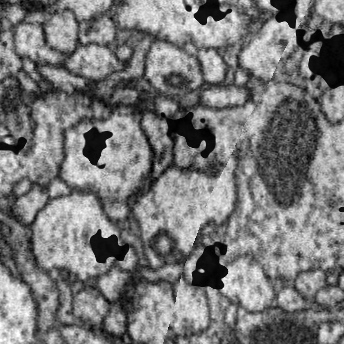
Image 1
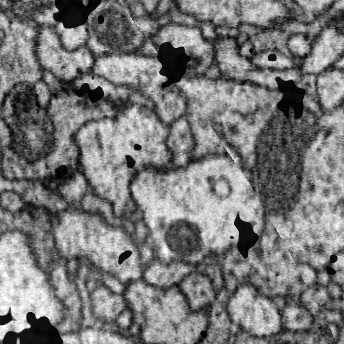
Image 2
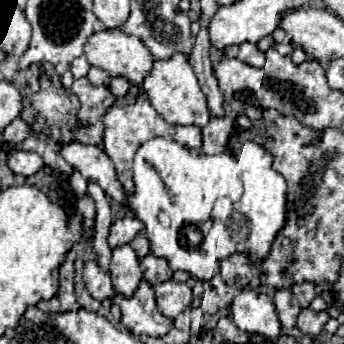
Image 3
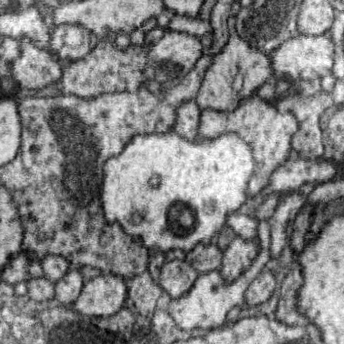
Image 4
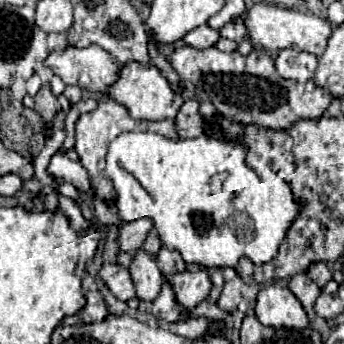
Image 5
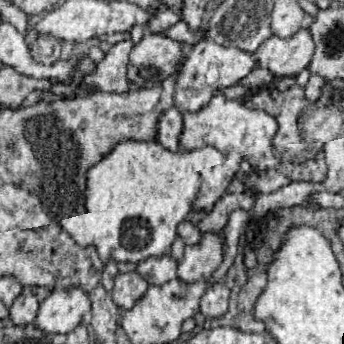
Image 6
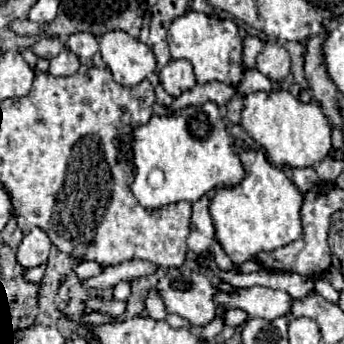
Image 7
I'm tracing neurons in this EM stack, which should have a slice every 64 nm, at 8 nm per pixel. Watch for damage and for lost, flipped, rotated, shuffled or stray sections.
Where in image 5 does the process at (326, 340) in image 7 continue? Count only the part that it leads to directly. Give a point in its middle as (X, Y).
(91, 67)

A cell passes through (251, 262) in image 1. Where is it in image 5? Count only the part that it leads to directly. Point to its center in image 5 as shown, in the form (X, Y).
(277, 307)

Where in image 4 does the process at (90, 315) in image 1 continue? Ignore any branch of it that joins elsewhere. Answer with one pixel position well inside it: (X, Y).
(260, 289)

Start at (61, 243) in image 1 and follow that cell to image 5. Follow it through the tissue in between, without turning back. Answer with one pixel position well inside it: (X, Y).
(147, 277)

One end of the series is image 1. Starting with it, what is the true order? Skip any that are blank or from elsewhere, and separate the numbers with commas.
1, 7, 2, 6, 4, 3, 5

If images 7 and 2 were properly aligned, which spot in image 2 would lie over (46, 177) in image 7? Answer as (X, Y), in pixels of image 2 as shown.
(317, 166)

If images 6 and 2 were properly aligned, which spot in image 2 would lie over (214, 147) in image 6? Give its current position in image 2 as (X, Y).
(141, 158)

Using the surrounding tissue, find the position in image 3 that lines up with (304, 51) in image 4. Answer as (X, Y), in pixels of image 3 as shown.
(112, 43)

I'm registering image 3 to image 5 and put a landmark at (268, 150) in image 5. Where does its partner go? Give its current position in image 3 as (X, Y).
(301, 158)

